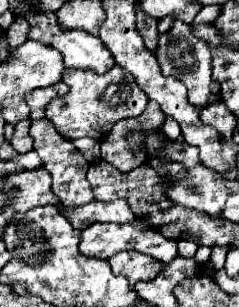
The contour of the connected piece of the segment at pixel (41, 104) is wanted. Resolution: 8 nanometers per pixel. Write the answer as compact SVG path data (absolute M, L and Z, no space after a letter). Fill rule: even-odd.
M59 81L57 85L43 87L43 89L35 89L35 91L27 93L25 101L27 101L27 105L31 107L31 119L43 119L49 101L55 99L55 97L65 95L67 91L69 91L69 87L67 87L63 81Z

